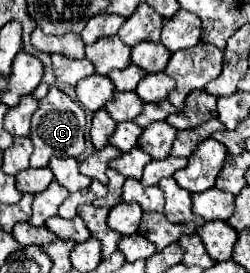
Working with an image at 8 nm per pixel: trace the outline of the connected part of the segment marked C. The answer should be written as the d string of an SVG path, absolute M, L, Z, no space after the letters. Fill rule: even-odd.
M49 88L49 94L39 100L39 108L33 114L31 122L31 140L33 140L33 154L31 166L43 168L49 164L53 156L57 158L77 158L85 150L85 112L83 108L65 96L59 88ZM73 154L73 156L65 156Z

